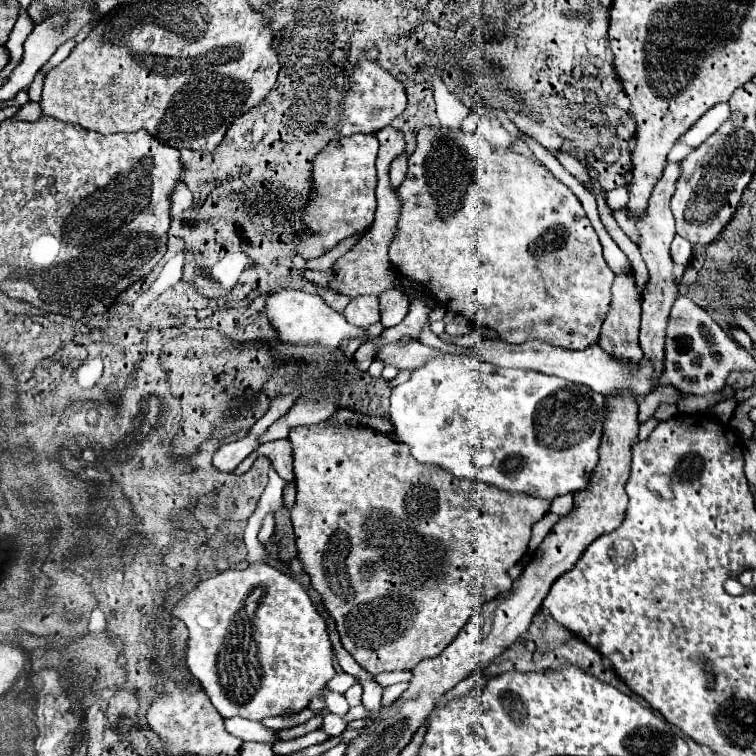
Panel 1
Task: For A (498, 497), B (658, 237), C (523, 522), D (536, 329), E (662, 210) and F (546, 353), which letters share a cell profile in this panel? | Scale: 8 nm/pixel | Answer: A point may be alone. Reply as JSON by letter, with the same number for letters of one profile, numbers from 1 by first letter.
{"A":1,"B":2,"C":1,"D":3,"E":2,"F":4}

